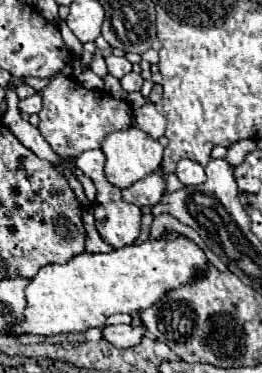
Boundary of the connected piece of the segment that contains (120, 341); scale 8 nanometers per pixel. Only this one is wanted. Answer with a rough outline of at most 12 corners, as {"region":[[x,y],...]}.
{"region":[[105,325],[103,339],[117,349],[141,341],[143,325]]}

